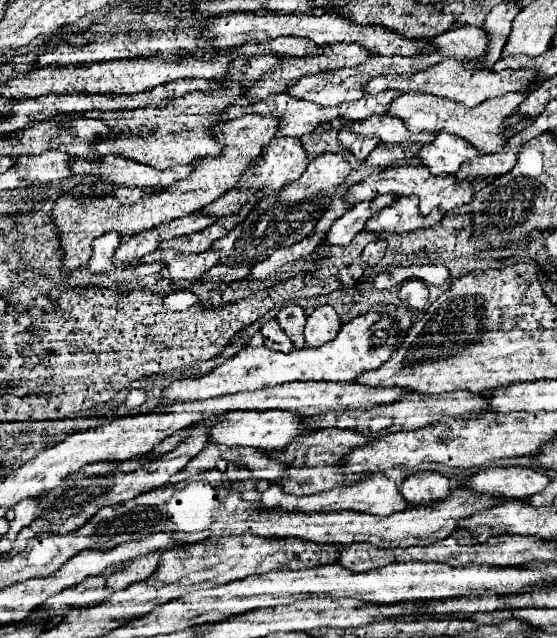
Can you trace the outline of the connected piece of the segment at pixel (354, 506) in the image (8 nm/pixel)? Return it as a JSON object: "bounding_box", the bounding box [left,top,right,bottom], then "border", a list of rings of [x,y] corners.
{"bounding_box":[260,473,414,515],"border":[[[368,473],[358,483],[340,485],[340,487],[330,489],[330,491],[322,491],[316,495],[302,495],[302,497],[284,495],[284,491],[280,491],[280,487],[270,485],[262,493],[260,503],[264,503],[264,507],[284,507],[290,511],[342,511],[342,509],[350,509],[350,511],[360,511],[360,513],[370,513],[370,515],[390,515],[390,513],[406,511],[406,509],[414,507],[402,499],[398,487],[390,479],[386,479],[384,473]]]}

